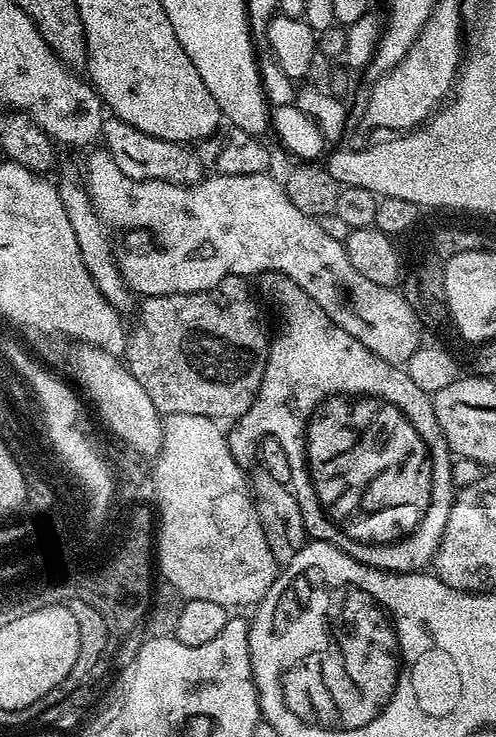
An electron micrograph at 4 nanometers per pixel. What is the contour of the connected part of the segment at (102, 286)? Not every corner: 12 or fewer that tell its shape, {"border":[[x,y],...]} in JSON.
{"border":[[61,159],[58,187],[82,263],[121,314],[134,293],[81,165]]}

